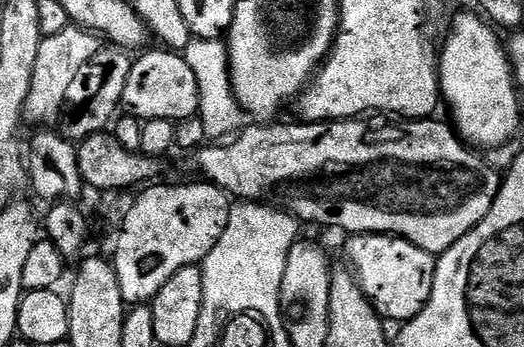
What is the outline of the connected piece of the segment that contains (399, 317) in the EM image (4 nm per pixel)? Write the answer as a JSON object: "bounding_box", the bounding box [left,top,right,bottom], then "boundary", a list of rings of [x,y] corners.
{"bounding_box":[347,235,437,325],"boundary":[[[353,235],[347,241],[347,266],[381,319],[403,325],[422,313],[434,289],[437,256],[394,235]]]}

